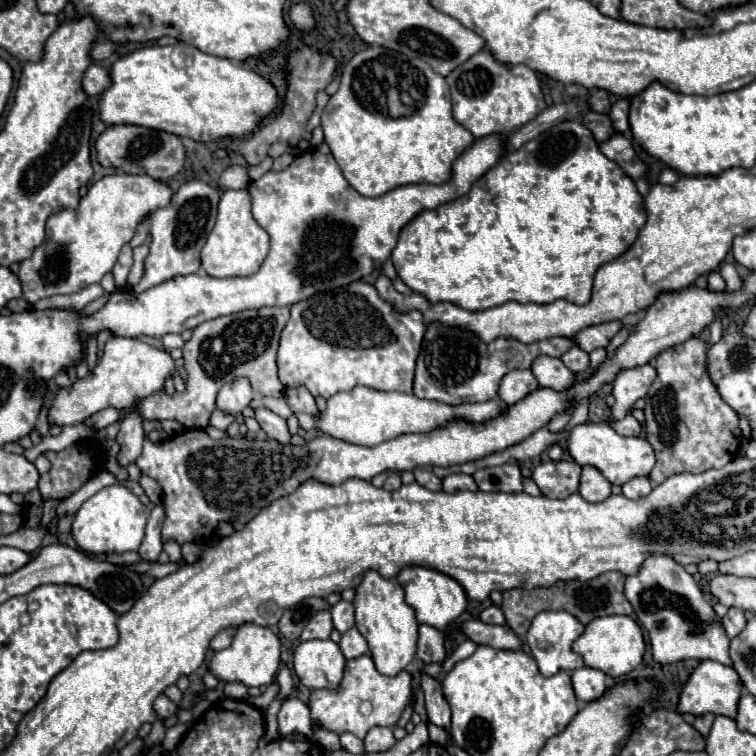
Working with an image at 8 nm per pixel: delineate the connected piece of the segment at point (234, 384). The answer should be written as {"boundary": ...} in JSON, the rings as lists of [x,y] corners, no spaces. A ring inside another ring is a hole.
{"boundary":[[[236,378],[220,388],[218,398],[216,398],[216,408],[220,412],[236,416],[250,404],[250,400],[254,396],[256,396],[256,392],[252,390],[250,382],[246,378]]]}

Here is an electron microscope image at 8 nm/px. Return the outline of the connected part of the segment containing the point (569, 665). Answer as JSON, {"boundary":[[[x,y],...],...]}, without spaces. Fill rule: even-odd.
{"boundary":[[[546,610],[540,612],[534,620],[532,626],[526,634],[526,642],[532,650],[532,656],[542,672],[542,676],[554,676],[560,670],[572,672],[576,668],[584,666],[584,660],[580,654],[572,650],[572,642],[584,632],[584,624],[580,624],[574,616],[568,616],[568,612],[556,612],[556,610]]]}

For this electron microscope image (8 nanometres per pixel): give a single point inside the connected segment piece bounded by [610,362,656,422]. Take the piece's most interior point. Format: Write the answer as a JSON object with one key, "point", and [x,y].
{"point":[632,383]}

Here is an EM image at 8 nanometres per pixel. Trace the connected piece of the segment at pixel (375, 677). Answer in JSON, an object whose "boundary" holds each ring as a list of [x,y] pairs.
{"boundary":[[[364,654],[354,660],[346,660],[346,670],[340,686],[336,690],[312,690],[310,712],[312,718],[330,732],[352,732],[358,738],[364,738],[366,732],[374,726],[394,726],[406,706],[414,704],[412,674],[402,670],[396,676],[384,676],[376,670],[370,654]]]}

